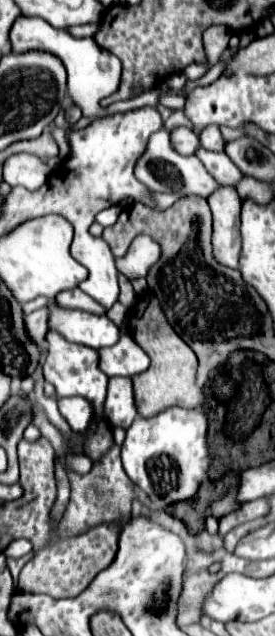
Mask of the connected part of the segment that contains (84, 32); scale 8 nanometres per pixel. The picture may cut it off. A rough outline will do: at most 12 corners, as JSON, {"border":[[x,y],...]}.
{"border":[[97,23],[77,25],[77,29],[67,29],[73,37],[93,37]]}

